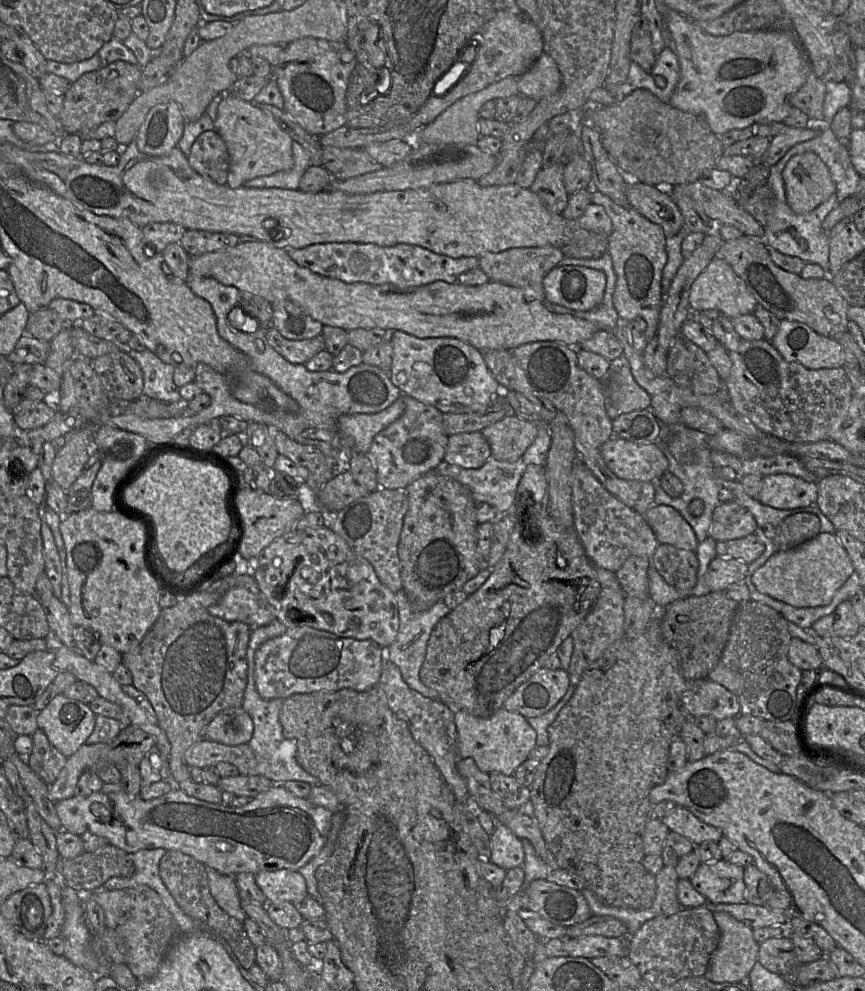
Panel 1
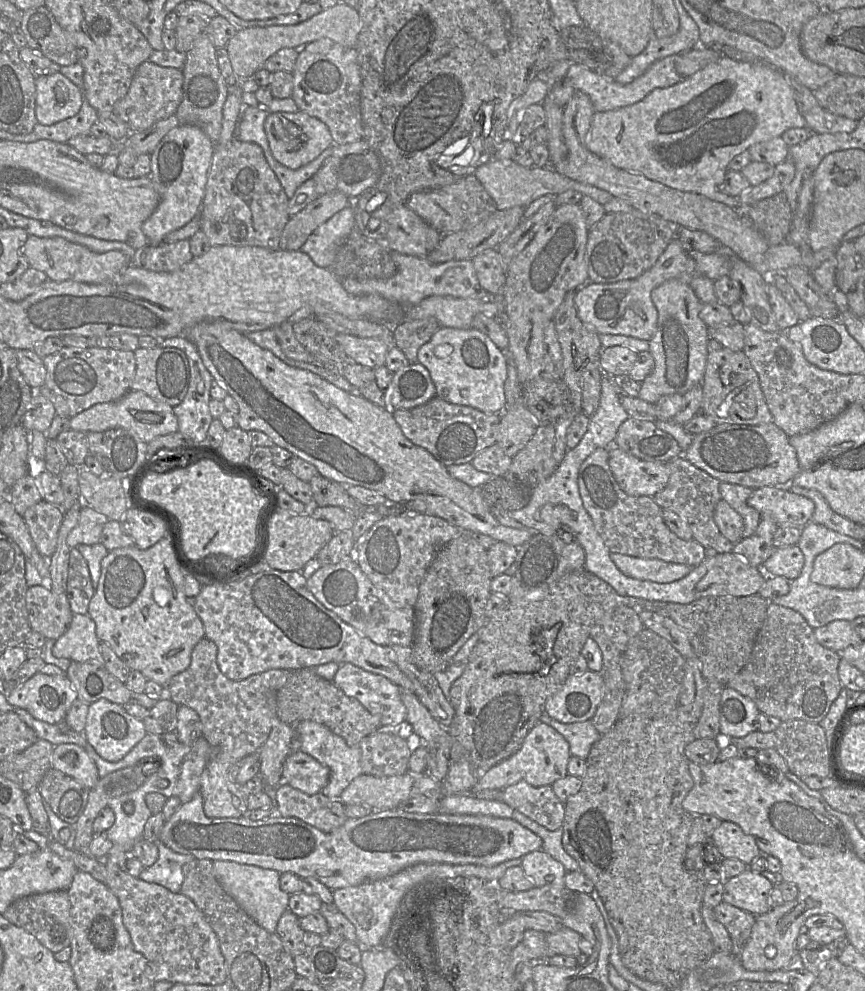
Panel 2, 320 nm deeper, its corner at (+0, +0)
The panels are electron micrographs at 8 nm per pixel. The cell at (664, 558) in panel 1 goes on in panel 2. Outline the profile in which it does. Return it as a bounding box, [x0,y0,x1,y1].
[653,455,722,549]

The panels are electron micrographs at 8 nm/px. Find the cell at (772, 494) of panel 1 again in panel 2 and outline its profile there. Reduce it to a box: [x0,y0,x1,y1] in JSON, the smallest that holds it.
[747,486,815,528]

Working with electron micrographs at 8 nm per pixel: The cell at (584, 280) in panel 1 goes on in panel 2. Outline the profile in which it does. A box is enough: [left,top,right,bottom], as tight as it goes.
[574,239,716,341]

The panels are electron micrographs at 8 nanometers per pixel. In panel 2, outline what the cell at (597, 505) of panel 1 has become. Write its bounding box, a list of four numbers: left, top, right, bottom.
[578,448,711,566]

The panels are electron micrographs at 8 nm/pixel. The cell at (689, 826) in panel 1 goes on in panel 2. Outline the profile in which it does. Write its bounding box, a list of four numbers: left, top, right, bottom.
[709,821,763,866]

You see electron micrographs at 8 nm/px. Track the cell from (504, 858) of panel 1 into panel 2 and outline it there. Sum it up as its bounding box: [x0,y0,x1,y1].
[520,849,567,887]

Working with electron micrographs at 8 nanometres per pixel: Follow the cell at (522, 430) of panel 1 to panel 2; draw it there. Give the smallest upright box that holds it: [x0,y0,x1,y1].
[605,442,669,496]

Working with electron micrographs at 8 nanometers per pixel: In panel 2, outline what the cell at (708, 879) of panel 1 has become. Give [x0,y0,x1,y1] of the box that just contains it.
[723,869,773,916]

